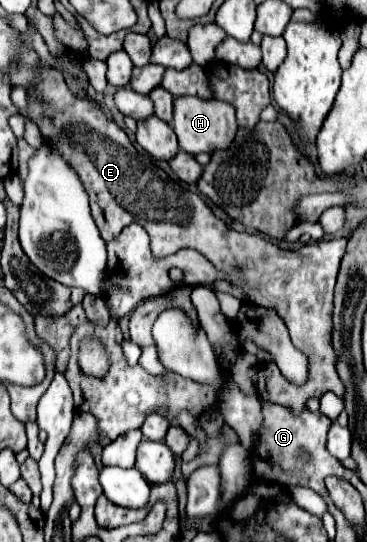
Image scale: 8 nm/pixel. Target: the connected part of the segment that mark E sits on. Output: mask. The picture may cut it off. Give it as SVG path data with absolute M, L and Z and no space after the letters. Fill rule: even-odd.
M42 67L36 83L28 87L26 117L38 125L42 137L46 137L74 167L90 197L94 217L100 219L100 213L104 217L108 237L118 235L118 231L130 223L140 223L150 235L150 249L156 259L168 257L180 249L196 249L226 273L238 267L240 277L234 277L232 283L242 287L248 293L248 299L256 305L278 309L278 315L288 325L292 343L308 357L308 379L306 383L296 385L290 383L274 363L260 367L258 395L264 401L288 407L298 415L306 409L306 401L312 397L320 399L326 391L340 397L344 395L344 385L336 373L336 353L330 345L330 313L334 283L348 235L288 251L278 249L274 243L258 235L228 229L196 193L182 189L150 159L136 159L136 149L128 135L112 141L110 125L116 123L112 119L108 121L104 111L88 97L74 95L66 85L64 75L56 69ZM46 109L52 109L54 113L46 115Z

